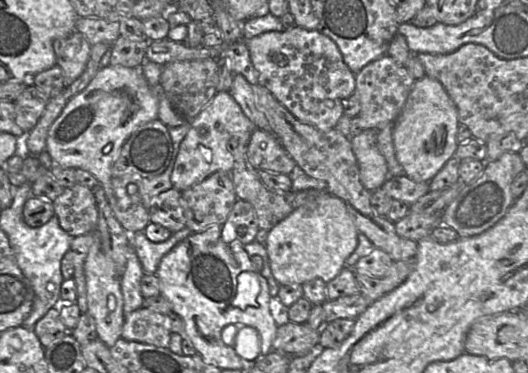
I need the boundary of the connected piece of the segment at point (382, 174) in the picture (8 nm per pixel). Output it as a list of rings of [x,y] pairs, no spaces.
[[[362,130],[350,138],[360,181],[369,191],[380,188],[389,177],[387,162],[376,145],[375,132],[376,130]]]

